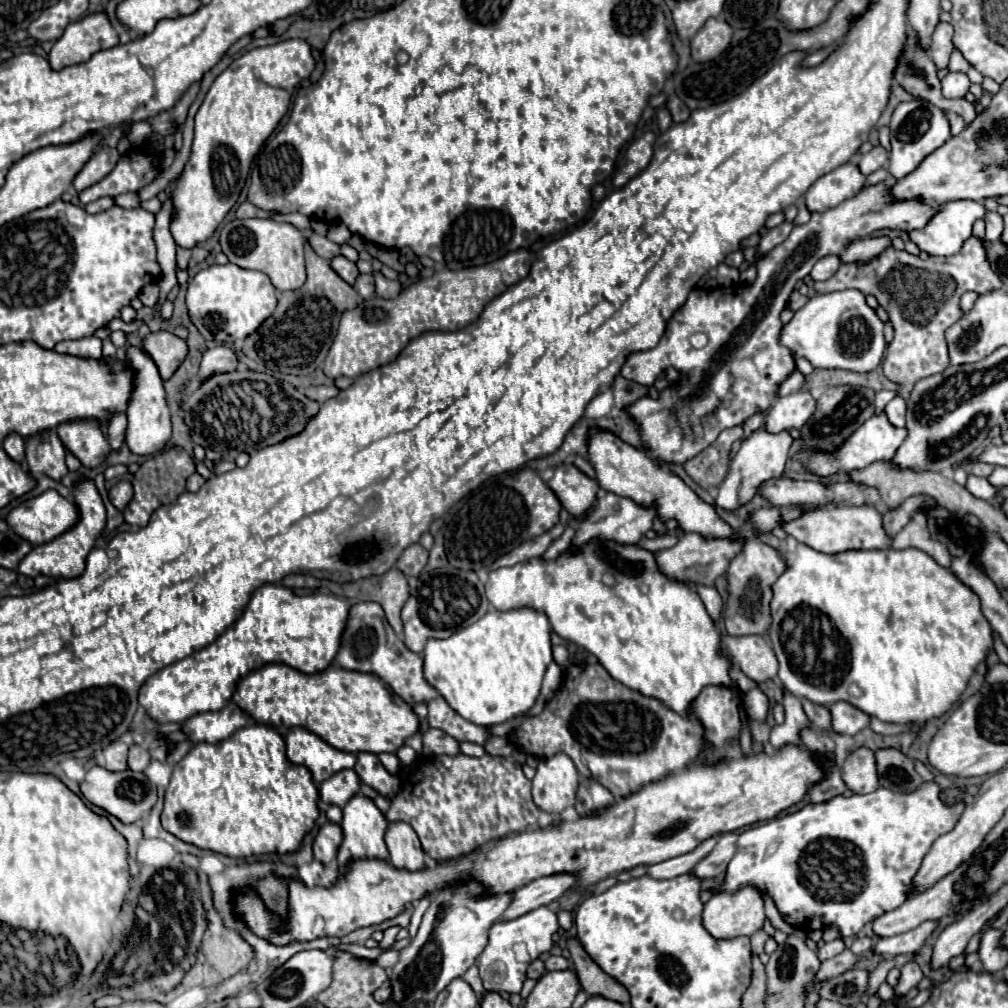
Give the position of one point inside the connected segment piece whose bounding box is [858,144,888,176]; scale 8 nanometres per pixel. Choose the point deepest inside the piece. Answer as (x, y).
(877, 157)

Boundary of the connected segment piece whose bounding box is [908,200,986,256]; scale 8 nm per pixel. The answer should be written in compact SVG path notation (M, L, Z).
M974 200L946 202L922 230L912 230L908 236L930 256L952 256L972 236L972 224L984 214L984 206Z

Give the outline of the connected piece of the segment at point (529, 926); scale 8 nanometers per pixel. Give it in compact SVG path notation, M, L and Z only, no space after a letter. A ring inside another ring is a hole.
M542 906L534 912L528 912L520 918L514 920L496 920L490 928L490 940L484 952L478 958L478 968L480 968L480 978L484 982L486 990L494 992L508 992L508 994L518 994L522 990L522 982L526 980L526 966L516 960L514 956L514 944L524 942L528 946L530 956L540 956L542 952L548 952L552 948L552 934L558 930L558 918L556 914Z

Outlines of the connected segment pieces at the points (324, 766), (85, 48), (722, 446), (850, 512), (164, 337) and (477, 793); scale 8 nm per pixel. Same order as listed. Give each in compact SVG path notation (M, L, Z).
M296 726L290 728L286 734L286 754L292 764L302 764L306 766L314 782L324 782L332 774L344 770L344 768L354 768L356 756L350 752L342 752L330 744L326 744L320 736L314 732Z
M92 14L78 22L72 22L62 38L58 38L50 50L48 62L52 70L62 70L86 62L94 52L106 50L118 44L118 34L112 28L106 14Z
M732 426L728 430L722 430L720 436L708 448L704 448L696 458L684 464L684 470L704 490L716 490L728 474L730 446L742 436L744 436L742 426Z
M830 506L828 510L812 510L812 514L804 514L804 518L798 518L796 522L788 522L784 530L796 538L798 542L804 542L812 546L814 550L836 554L844 550L872 550L872 548L888 548L892 538L884 530L882 514L874 506Z
M172 332L150 334L142 340L142 346L144 346L144 350L148 350L152 360L156 362L164 382L178 370L178 366L184 362L184 358L188 354L186 340L178 338Z
M484 754L482 758L472 756L436 756L428 760L420 768L420 776L412 776L404 782L400 794L390 802L390 810L386 814L388 822L408 822L428 856L436 862L457 859L461 855L480 850L490 850L495 847L500 838L524 830L534 830L538 826L540 808L534 804L530 794L530 780L524 778L522 770L514 766L512 760Z

